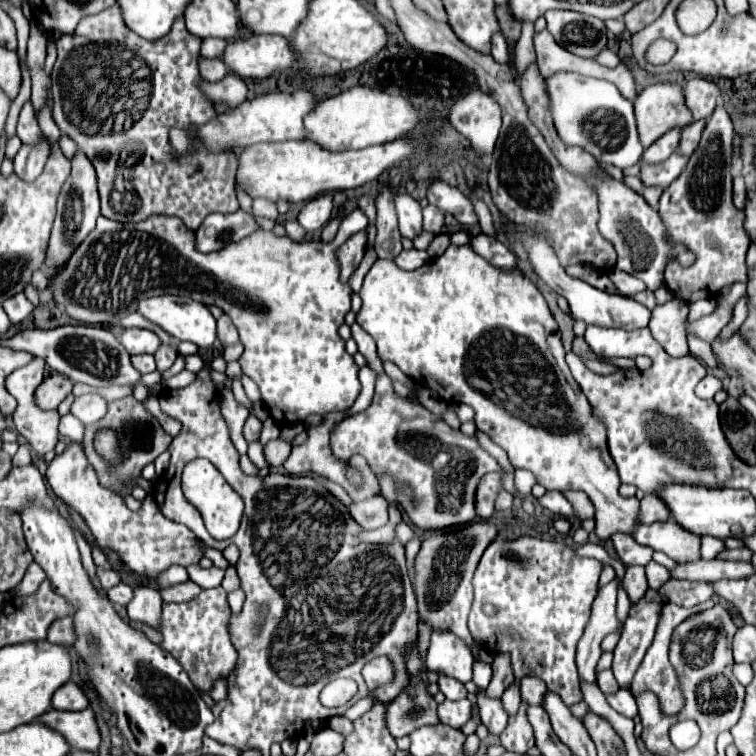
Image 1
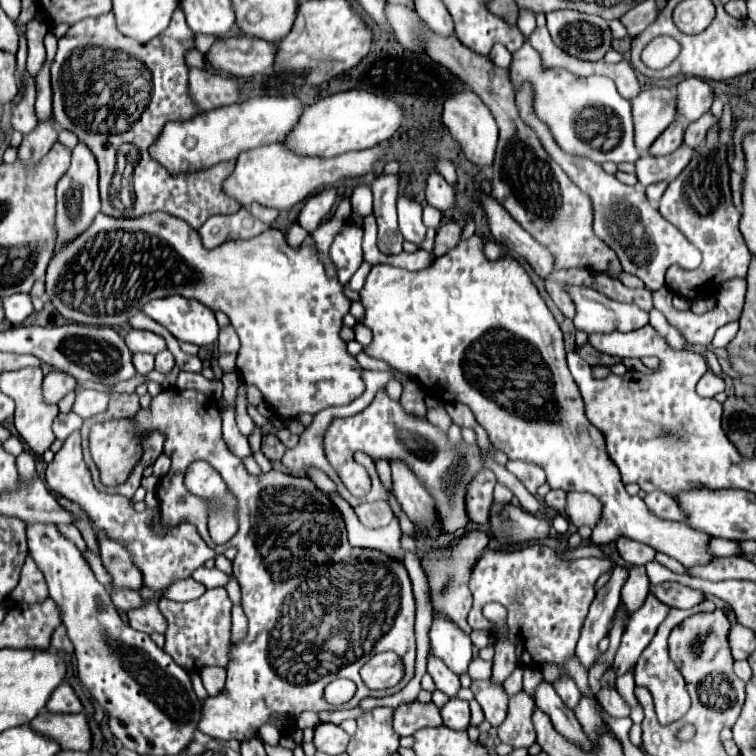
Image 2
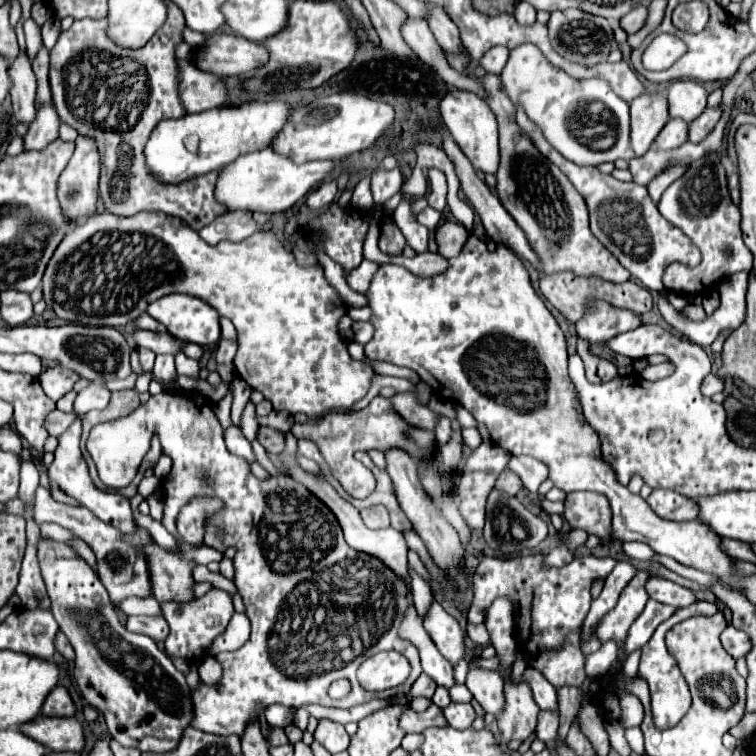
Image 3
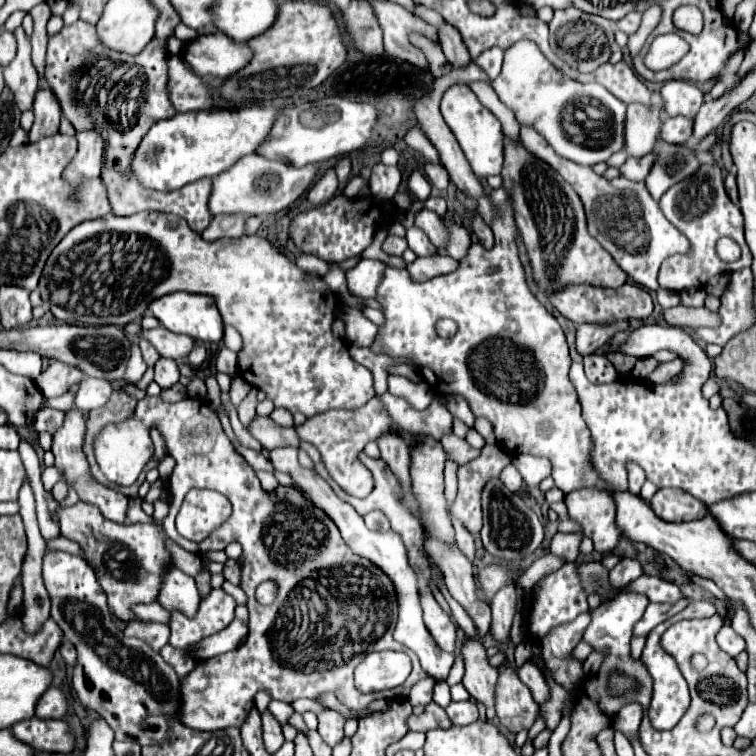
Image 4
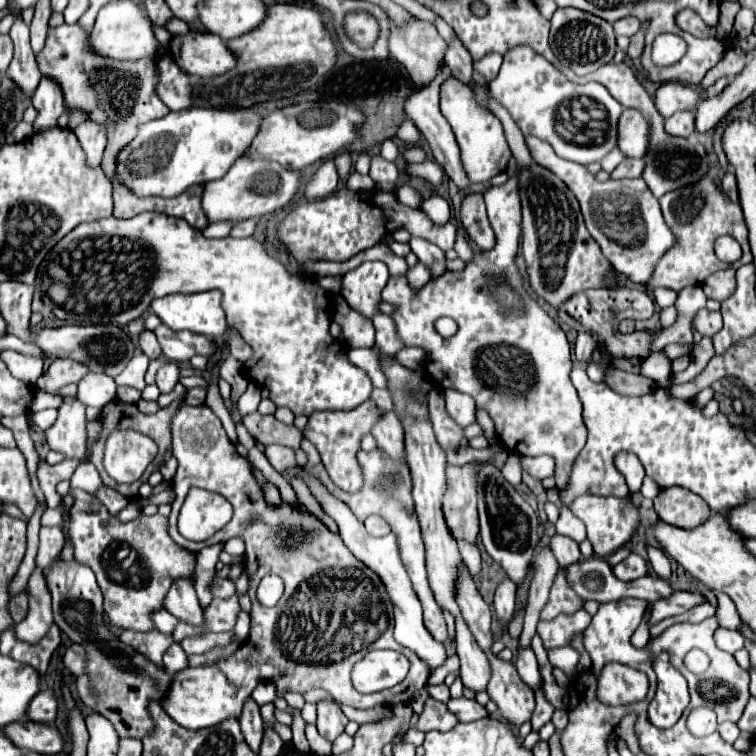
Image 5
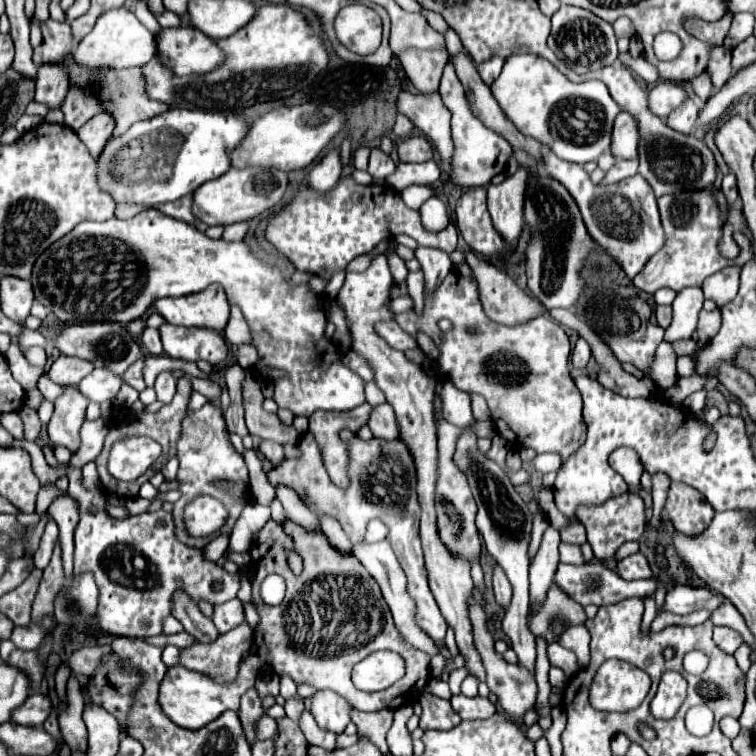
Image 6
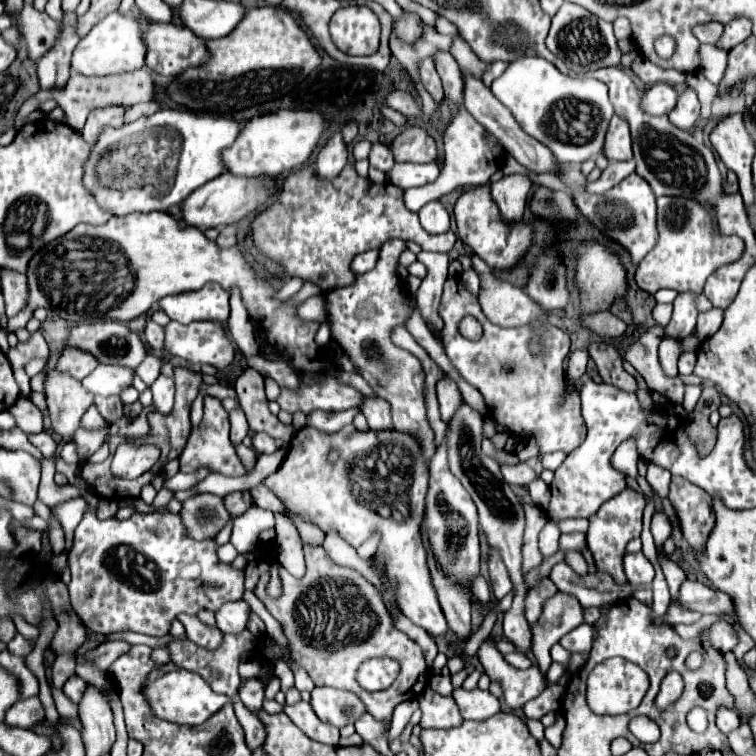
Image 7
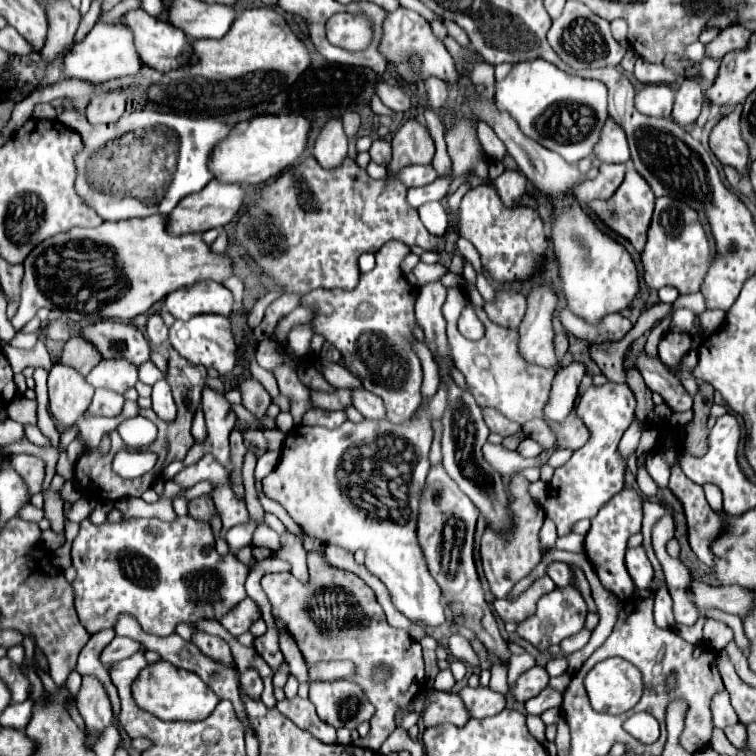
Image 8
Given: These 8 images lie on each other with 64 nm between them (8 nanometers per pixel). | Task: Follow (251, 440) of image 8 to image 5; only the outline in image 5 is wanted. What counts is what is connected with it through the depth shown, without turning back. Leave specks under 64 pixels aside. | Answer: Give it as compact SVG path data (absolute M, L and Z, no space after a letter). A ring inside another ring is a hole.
M268 446L264 450L268 462L278 470L278 472L286 472L286 470L294 470L296 458L294 458L294 450L286 448L286 446Z

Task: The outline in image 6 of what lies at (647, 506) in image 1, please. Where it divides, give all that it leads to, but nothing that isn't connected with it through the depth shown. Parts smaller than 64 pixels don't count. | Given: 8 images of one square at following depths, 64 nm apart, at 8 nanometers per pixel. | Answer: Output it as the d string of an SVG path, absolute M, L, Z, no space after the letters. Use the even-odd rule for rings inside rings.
M672 482L668 490L668 500L664 506L670 522L682 534L700 534L714 518L714 510L708 500L698 494L698 490Z

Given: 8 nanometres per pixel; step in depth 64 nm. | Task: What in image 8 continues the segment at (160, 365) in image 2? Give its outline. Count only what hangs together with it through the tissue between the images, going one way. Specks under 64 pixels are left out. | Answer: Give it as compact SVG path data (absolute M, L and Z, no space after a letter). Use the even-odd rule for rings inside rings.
M166 378L158 380L152 386L152 410L162 418L162 420L174 420L176 418L176 404L172 400L172 388L166 382Z

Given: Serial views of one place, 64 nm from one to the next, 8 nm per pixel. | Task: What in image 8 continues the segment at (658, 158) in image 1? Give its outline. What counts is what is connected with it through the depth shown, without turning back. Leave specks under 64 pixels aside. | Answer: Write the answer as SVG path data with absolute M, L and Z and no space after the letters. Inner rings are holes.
M684 78L680 82L680 88L676 90L676 102L674 102L674 110L672 110L672 120L684 128L692 126L696 122L696 118L700 116L700 108L702 108L702 90L698 86L698 82Z

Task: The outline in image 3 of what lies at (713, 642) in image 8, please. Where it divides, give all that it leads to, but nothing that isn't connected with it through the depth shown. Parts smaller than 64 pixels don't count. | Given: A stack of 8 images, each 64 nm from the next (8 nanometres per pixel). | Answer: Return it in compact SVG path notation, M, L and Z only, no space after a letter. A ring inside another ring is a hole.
M732 624L722 632L722 646L728 650L728 654L732 654L734 658L742 658L750 652L752 642L750 636L744 630L736 630Z

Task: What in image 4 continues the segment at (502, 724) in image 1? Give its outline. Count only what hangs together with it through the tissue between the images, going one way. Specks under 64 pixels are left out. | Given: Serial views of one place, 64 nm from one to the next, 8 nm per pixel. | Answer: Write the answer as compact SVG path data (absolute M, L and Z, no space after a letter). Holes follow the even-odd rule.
M474 640L464 644L462 656L466 662L466 674L462 680L464 688L470 692L472 698L482 702L486 708L492 708L496 702L498 668L488 664L484 646L474 642Z

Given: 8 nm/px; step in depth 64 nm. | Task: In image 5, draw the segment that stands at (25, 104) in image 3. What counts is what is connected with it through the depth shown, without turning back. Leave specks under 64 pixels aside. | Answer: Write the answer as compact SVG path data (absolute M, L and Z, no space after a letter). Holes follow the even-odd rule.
M20 12L18 20L14 22L12 30L10 30L10 38L14 42L14 60L6 70L6 76L22 90L24 96L32 96L42 74L38 70L38 64L34 60L32 48L30 48L30 38L28 38L28 26L22 22Z

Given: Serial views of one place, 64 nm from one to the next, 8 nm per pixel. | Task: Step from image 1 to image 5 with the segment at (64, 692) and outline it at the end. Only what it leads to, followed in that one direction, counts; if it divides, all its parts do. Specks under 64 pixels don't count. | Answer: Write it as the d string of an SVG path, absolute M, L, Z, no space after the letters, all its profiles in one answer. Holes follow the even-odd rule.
M48 688L36 694L34 702L30 702L30 710L28 710L28 718L34 722L42 722L42 724L52 724L58 716L58 698L56 694Z

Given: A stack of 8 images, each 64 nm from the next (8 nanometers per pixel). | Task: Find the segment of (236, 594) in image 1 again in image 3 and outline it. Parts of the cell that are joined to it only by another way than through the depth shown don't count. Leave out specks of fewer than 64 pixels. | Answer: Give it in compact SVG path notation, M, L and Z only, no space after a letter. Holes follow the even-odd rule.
M236 612L232 616L226 632L216 638L212 652L218 654L218 652L224 652L224 650L236 650L248 640L248 636L250 636L250 620L246 618L246 614Z

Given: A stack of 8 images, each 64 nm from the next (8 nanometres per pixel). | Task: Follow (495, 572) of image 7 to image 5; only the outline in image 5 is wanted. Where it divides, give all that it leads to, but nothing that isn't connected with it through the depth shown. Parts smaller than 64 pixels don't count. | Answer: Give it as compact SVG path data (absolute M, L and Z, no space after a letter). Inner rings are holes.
M502 582L494 594L494 608L496 608L500 626L508 626L508 622L514 614L514 598L516 598L516 584Z

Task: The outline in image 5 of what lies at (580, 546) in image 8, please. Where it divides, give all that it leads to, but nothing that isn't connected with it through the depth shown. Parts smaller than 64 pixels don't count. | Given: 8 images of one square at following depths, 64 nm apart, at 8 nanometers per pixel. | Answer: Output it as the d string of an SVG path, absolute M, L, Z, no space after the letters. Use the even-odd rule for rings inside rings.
M560 506L560 518L556 522L556 534L562 534L562 536L568 536L576 542L582 542L586 538L586 530L584 530L584 524L564 506Z

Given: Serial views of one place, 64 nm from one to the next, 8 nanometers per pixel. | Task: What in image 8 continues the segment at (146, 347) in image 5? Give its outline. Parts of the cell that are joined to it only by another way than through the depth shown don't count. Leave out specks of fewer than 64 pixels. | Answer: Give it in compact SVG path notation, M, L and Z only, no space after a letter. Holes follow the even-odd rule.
M152 314L148 318L148 324L146 324L146 336L152 344L164 344L166 338L168 338L168 328L164 326L162 318L158 314Z

